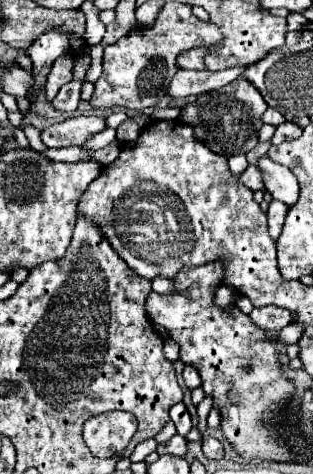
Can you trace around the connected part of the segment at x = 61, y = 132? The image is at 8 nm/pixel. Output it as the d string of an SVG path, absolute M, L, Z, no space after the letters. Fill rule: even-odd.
M80 115L46 127L40 133L40 139L46 147L56 147L56 149L72 147L72 145L82 145L88 137L92 137L94 133L100 133L104 127L106 123L102 117Z

